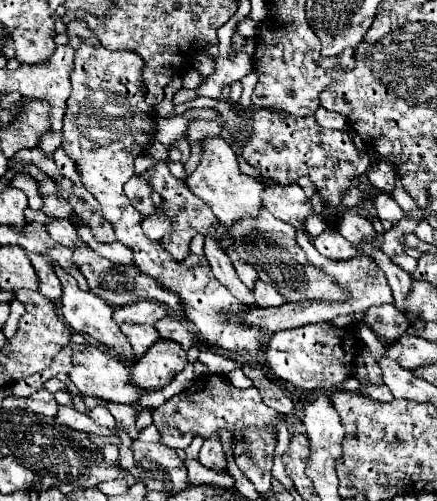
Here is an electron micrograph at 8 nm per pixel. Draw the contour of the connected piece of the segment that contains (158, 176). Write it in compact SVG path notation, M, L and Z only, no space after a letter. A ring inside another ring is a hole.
M157 162L155 166L151 166L151 168L147 170L147 182L151 184L153 190L159 190L159 194L161 194L161 198L164 200L162 207L157 208L155 213L165 214L165 216L169 216L169 218L175 220L175 224L173 224L173 230L175 230L175 232L173 232L171 236L161 238L161 244L171 252L171 256L173 256L175 260L183 260L183 258L189 254L189 248L187 248L189 240L191 240L197 232L205 236L207 230L213 226L213 222L215 222L217 218L215 218L213 212L187 188L187 184L185 184L183 180L177 180L175 176L171 176L171 172L169 172L169 168L167 168L167 162Z

